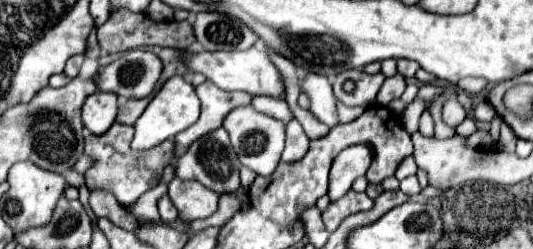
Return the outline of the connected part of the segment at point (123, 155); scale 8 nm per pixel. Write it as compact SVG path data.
M114 122L112 128L100 136L90 134L84 140L84 154L90 156L94 160L92 168L86 170L84 178L86 178L86 186L92 188L106 188L110 190L116 200L124 206L134 204L134 200L138 200L146 190L154 188L162 176L162 170L172 162L174 158L174 142L166 140L150 150L132 150L130 142L134 136L134 128L126 126L126 124L118 124Z

